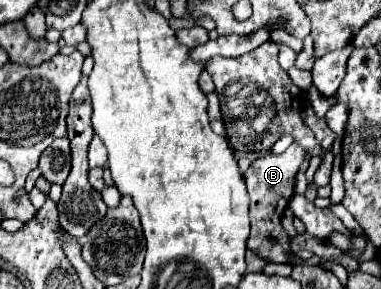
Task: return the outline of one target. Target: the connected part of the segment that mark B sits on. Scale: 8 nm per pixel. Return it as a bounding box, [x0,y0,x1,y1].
[244,143,304,263]

